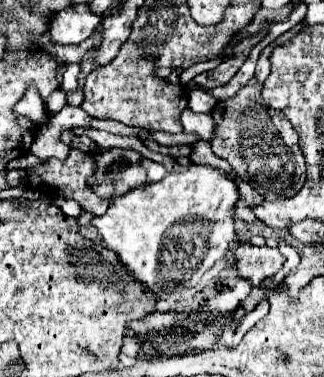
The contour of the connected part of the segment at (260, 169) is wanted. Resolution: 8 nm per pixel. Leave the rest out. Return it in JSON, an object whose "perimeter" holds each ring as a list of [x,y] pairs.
{"perimeter":[[[297,24],[293,30],[285,32],[281,38],[277,38],[273,44],[269,44],[257,62],[255,76],[243,86],[231,100],[217,102],[215,110],[211,112],[215,120],[215,140],[211,142],[213,152],[219,158],[225,158],[237,172],[243,176],[245,182],[249,182],[263,200],[283,200],[295,196],[301,186],[305,184],[305,162],[299,148],[299,136],[287,124],[287,118],[279,110],[271,110],[265,106],[261,98],[261,86],[265,78],[269,76],[269,54],[275,44],[283,44],[291,40],[295,34],[303,30],[301,24]]]}

